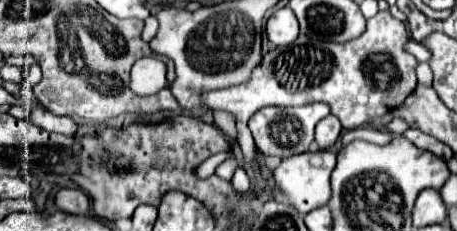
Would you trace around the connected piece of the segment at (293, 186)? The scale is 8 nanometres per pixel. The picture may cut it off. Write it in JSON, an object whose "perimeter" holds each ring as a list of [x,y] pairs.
{"perimeter":[[[322,149],[322,151],[306,151],[302,155],[292,155],[282,159],[282,163],[274,169],[274,179],[278,189],[286,195],[288,203],[296,207],[302,215],[310,213],[312,209],[324,207],[330,199],[330,173],[336,165],[336,153]]]}

